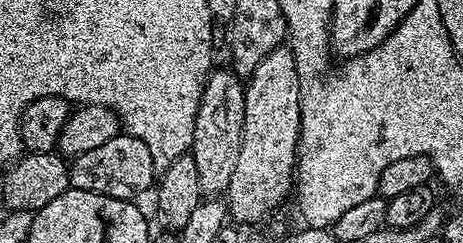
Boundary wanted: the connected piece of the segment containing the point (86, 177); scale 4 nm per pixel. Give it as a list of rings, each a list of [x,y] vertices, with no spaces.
[[[121,135],[109,139],[91,151],[71,158],[68,166],[68,184],[78,191],[94,191],[123,201],[136,201],[144,192],[153,188],[158,177],[158,166],[150,155],[150,147],[134,135]]]

